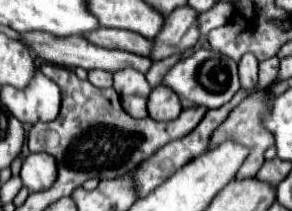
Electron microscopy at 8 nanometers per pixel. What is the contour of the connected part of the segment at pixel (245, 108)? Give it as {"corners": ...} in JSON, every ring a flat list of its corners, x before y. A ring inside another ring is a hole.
{"corners":[[266,90,256,92,256,94,248,96,246,100,242,100,242,102,228,114,228,118,212,132,212,138,210,138,210,146,208,146,208,148,216,148,218,144,222,144,222,142,226,142,226,140,232,140,232,142,242,144,242,146,246,146,246,148,250,150,248,158,244,160,244,164,242,164,240,170,236,172,234,180,238,180,238,178,254,178,254,176,258,174,258,170,262,168,262,164,264,164,264,150,274,144,274,138,270,138,270,134,266,134,266,130,262,130,262,124,260,124,260,116,266,112,266,106,268,106,268,102,262,98,262,94,266,94]]}

